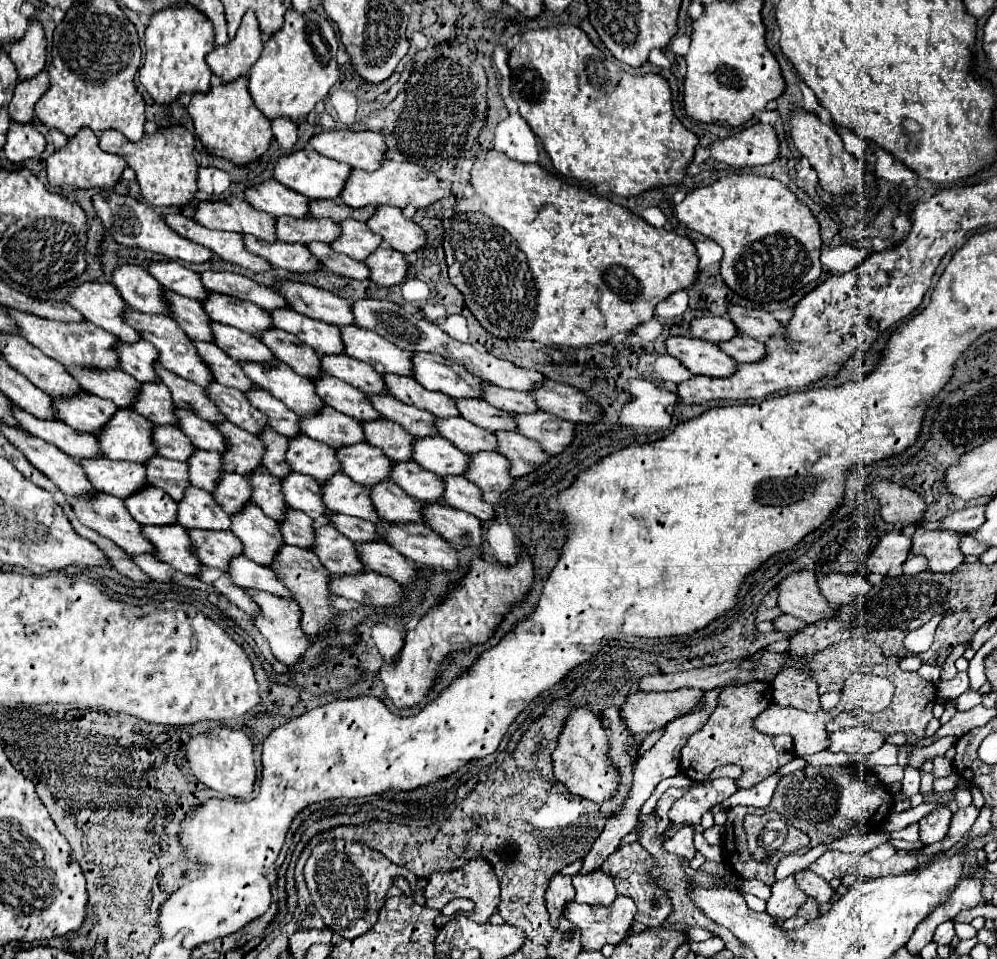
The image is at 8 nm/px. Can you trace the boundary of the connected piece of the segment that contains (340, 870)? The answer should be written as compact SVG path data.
M327 839L313 849L305 865L305 881L319 915L323 917L325 925L335 929L343 939L355 939L375 925L379 909L389 897L393 879L397 875L409 881L415 902L424 906L425 897L419 892L417 877L411 871L393 865L391 861L387 861L387 857L367 845L341 839Z

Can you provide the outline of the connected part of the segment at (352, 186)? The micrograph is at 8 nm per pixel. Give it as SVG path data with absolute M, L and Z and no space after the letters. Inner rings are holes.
M383 161L381 167L373 173L369 171L361 171L361 169L353 169L351 177L347 179L347 187L343 189L343 201L355 209L365 207L365 205L393 205L399 209L405 209L407 205L413 205L417 209L421 207L429 207L431 203L445 199L451 195L451 187L443 185L431 171L423 169L417 163L411 161Z

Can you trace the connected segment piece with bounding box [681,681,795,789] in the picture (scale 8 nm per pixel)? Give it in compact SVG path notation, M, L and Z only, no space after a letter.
M755 681L747 685L727 687L721 691L721 699L717 699L717 707L701 727L701 731L693 733L687 745L681 749L681 771L693 781L707 779L713 769L721 765L737 765L745 771L745 789L755 787L759 781L767 779L779 767L787 765L793 757L793 741L791 735L763 735L753 729L753 719L763 713L773 701L771 683Z

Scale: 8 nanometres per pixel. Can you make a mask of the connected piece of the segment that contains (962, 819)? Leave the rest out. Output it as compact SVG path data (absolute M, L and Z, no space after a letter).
M975 807L959 809L959 811L953 815L953 819L951 819L949 837L947 837L945 841L939 841L939 843L925 846L919 855L930 855L931 853L941 851L941 849L951 849L951 847L971 829L971 825L975 823L977 815L979 815L979 809L975 809Z

